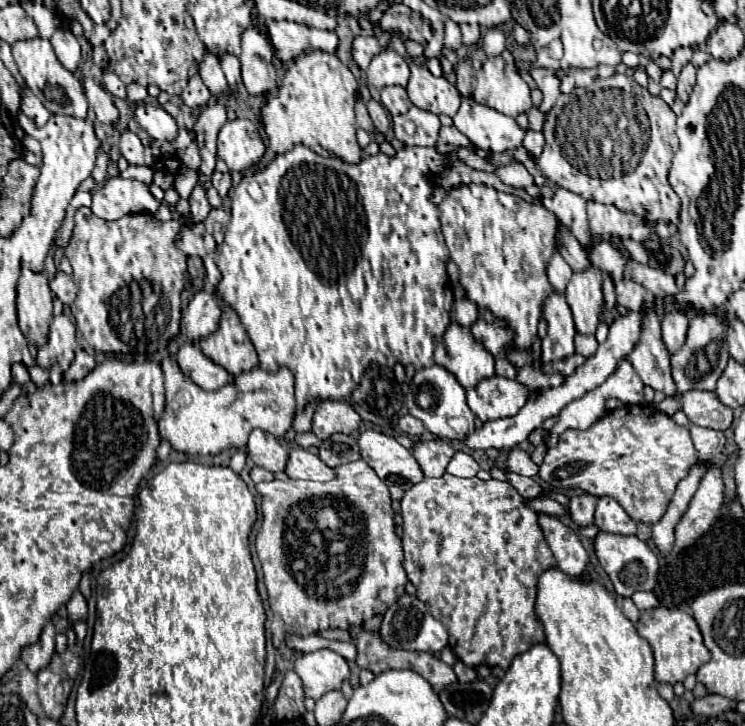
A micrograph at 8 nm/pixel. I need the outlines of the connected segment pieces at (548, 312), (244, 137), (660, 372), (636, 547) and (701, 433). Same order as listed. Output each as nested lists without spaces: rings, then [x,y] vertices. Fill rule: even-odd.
[[[554,292],[544,304],[548,334],[542,340],[542,360],[552,362],[574,354],[574,316],[564,292]]]
[[[228,120],[218,132],[218,156],[228,164],[230,170],[246,170],[254,166],[266,146],[258,132],[258,126],[250,120]]]
[[[646,302],[642,310],[646,310],[646,322],[642,322],[642,338],[638,340],[638,346],[634,346],[634,350],[626,356],[626,360],[634,366],[636,374],[646,386],[672,396],[676,394],[676,386],[670,376],[670,354],[660,336],[660,318],[654,314],[652,302]]]
[[[598,534],[594,540],[596,556],[600,560],[600,566],[610,576],[614,590],[618,596],[628,598],[638,590],[652,590],[656,586],[656,574],[658,574],[658,556],[646,546],[646,542],[638,540],[636,536],[620,536],[620,534]]]
[[[690,426],[692,442],[698,450],[698,462],[712,462],[718,458],[724,450],[724,434],[710,430],[710,428],[700,428],[700,426]]]

